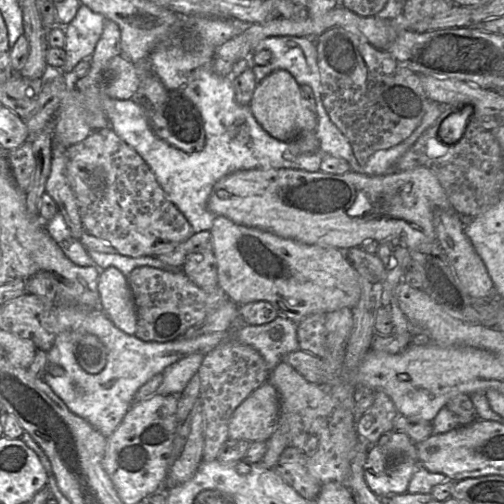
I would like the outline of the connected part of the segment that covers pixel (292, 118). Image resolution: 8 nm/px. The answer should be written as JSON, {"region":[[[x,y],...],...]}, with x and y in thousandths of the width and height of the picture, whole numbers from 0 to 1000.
{"region":[[[550,139],[510,167],[494,212],[524,260],[560,282],[573,282],[597,264],[625,260],[629,252],[627,224],[611,212],[597,171],[567,139]]]}

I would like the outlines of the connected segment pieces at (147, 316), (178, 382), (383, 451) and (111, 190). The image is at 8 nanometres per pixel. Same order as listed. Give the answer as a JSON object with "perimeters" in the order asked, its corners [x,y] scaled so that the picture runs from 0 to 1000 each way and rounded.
{"perimeters":[[[[280,528],[264,534],[250,554],[262,577],[272,619],[266,665],[290,679],[347,675],[452,595],[437,571],[411,579],[383,562],[355,534],[327,536]]],[[[379,700],[337,724],[323,740],[323,758],[313,768],[310,782],[355,786],[377,752],[393,740],[405,706],[401,700]]],[[[776,855],[758,863],[752,875],[732,885],[722,919],[722,948],[732,970],[750,986],[802,980],[810,972],[827,919],[827,891],[813,869]]],[[[210,252],[131,298],[133,353],[167,458],[218,484],[234,504],[286,510],[335,502],[387,460],[333,395],[280,310]]]]}

